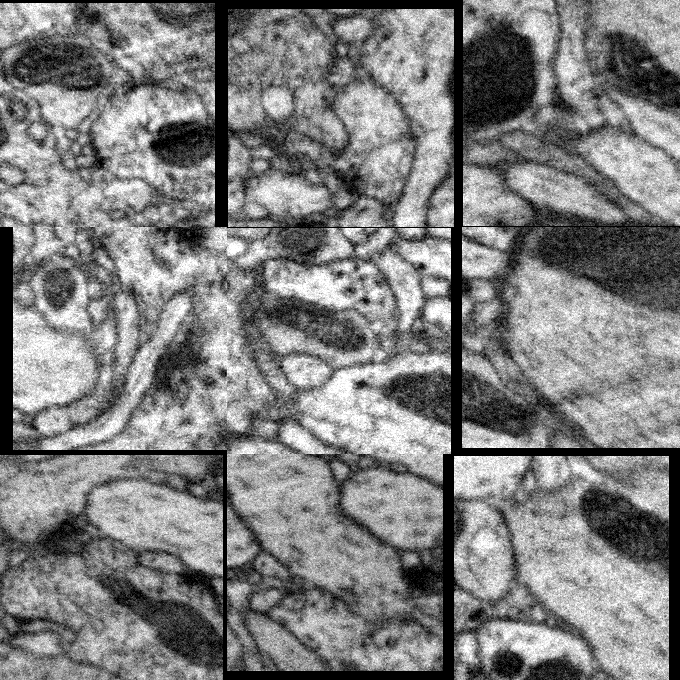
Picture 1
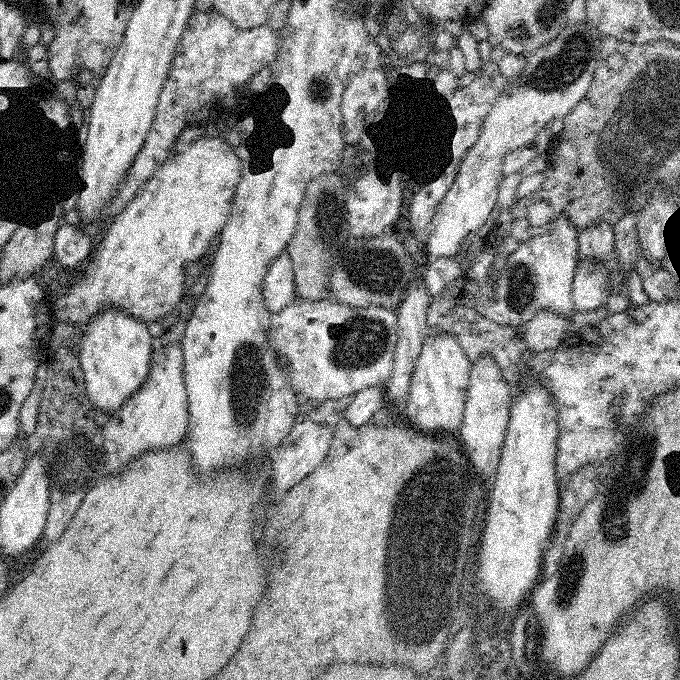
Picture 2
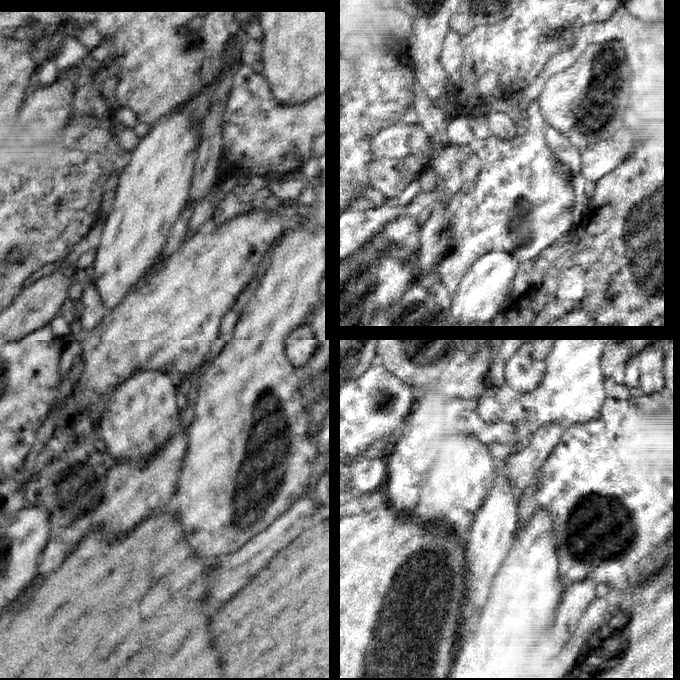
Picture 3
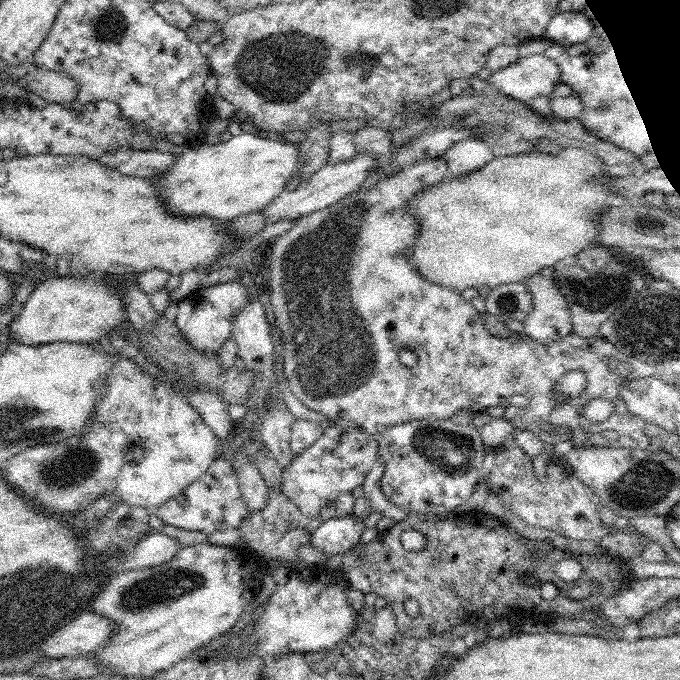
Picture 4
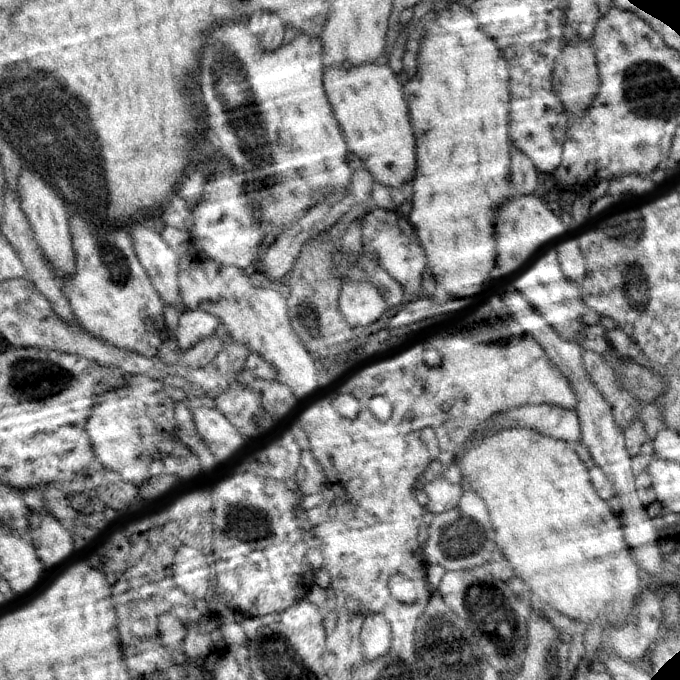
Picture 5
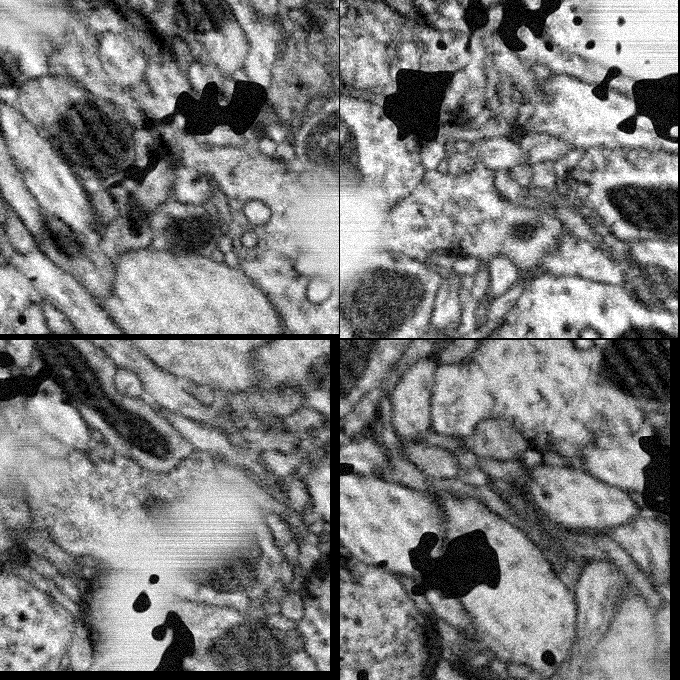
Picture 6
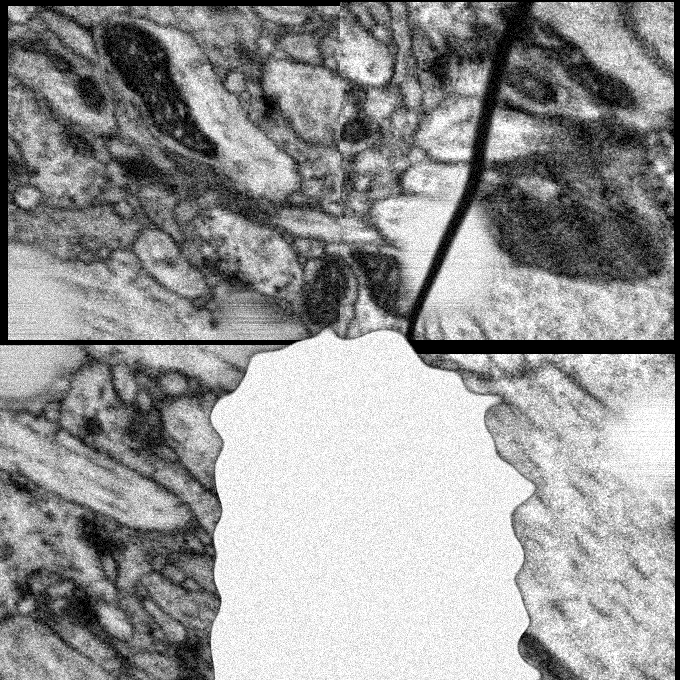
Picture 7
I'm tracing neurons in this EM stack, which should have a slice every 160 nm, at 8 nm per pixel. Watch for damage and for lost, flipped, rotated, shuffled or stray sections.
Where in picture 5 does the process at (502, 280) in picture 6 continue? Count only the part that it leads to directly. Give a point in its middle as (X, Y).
(194, 324)

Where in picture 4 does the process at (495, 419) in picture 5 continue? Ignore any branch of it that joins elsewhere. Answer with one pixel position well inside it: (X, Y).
(464, 158)

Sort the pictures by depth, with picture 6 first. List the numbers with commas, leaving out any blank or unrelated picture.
6, 4, 5, 1, 3, 2, 7

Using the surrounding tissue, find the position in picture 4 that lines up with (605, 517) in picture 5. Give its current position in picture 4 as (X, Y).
(560, 142)

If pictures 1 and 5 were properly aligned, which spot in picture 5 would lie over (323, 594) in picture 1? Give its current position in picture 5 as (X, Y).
(511, 138)

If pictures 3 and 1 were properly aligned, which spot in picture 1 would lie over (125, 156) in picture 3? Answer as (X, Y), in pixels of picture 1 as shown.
(98, 542)

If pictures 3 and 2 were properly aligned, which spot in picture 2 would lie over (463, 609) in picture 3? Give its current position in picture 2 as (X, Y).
(465, 544)

